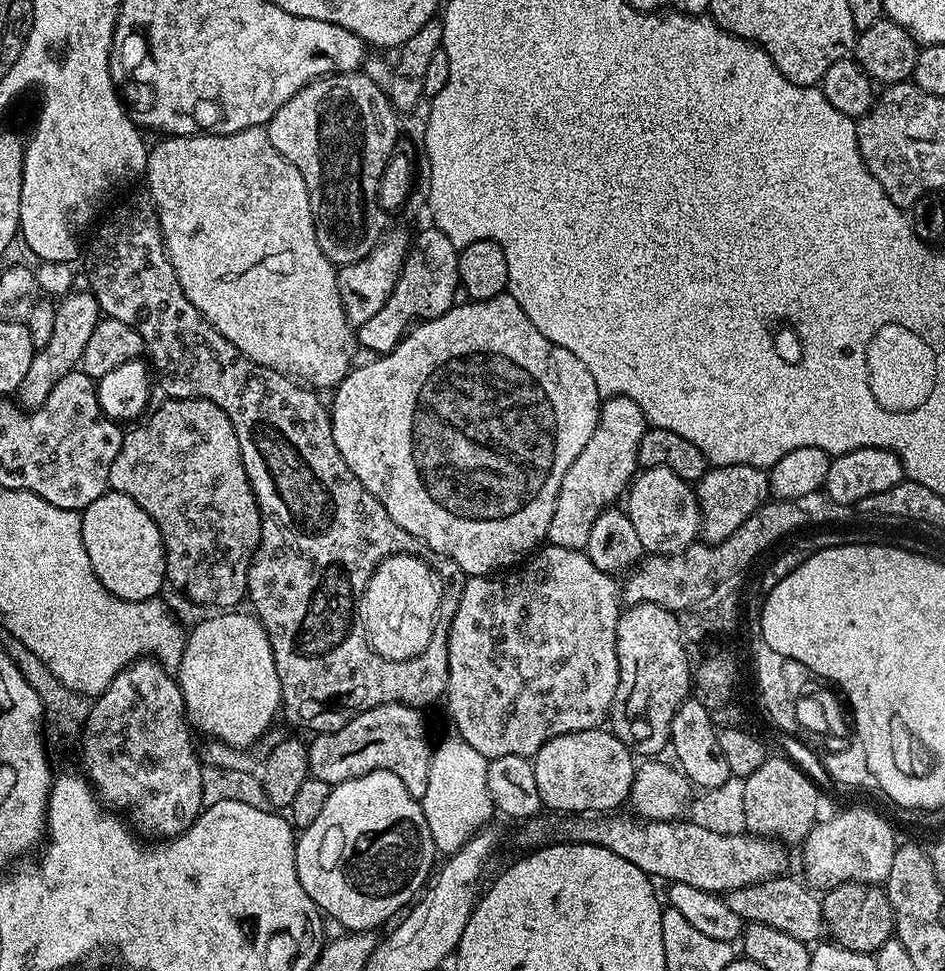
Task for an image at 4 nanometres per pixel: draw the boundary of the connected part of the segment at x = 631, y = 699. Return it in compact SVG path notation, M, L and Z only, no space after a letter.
M638 604L621 611L616 635L620 673L610 731L637 757L656 758L669 747L674 714L693 691L690 657L684 644L681 621L670 609Z

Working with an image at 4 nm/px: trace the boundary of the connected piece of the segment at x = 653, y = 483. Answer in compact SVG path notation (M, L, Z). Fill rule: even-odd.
M646 468L633 479L626 493L626 511L645 553L674 555L690 547L700 536L700 501L693 485L669 468Z

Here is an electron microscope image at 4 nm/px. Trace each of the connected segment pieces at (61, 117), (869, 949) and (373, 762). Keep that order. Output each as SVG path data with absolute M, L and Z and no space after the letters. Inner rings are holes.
M84 60L84 72L72 80L72 112L38 112L36 124L36 176L26 174L22 178L21 216L19 235L24 244L37 256L37 261L49 264L66 264L82 252L80 235L93 227L92 219L108 200L115 188L128 184L148 171L149 145L144 145L141 129L126 111L125 101L118 91L117 81L107 68L104 76L96 80L88 72L88 60Z
M858 882L839 884L823 893L820 905L824 911L827 935L844 948L875 954L886 941L893 939L896 919L888 893L883 887Z
M383 704L356 713L344 728L313 735L308 744L311 779L335 786L374 770L390 770L402 778L412 796L427 796L434 744L428 741L424 715L421 709L411 708L408 704Z

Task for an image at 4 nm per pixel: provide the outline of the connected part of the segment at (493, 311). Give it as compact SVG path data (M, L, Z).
M501 294L483 302L457 303L446 314L442 314L433 320L417 323L415 327L405 335L404 339L396 345L396 349L394 349L393 352L385 352L369 360L372 360L369 364L357 363L355 367L353 367L348 377L346 377L341 384L337 384L334 391L331 393L331 396L333 395L332 404L330 400L334 446L338 446L338 454L342 454L346 466L350 466L350 470L354 470L354 478L358 478L358 482L362 482L362 486L366 486L366 490L370 490L370 494L374 494L374 498L378 498L378 502L382 502L386 514L390 514L390 518L394 518L394 522L398 522L398 526L402 526L402 530L414 534L417 541L423 542L423 545L425 542L425 544L436 551L438 555L449 556L449 558L456 563L455 567L469 577L491 576L499 573L501 570L511 569L513 566L519 565L529 554L535 553L538 545L547 537L550 518L554 518L554 506L558 502L558 490L562 486L562 478L566 478L566 470L570 470L574 458L578 458L578 454L582 454L582 450L586 447L586 442L590 442L590 434L594 434L594 426L600 417L602 394L594 382L594 374L590 374L590 370L586 370L586 366L583 362L578 358L574 358L574 354L570 354L570 350L566 350L557 344L552 344L550 338L546 338L541 334L534 326L534 322L530 322L530 318L526 318L522 306L518 306L518 302L514 302L514 298L507 294Z

